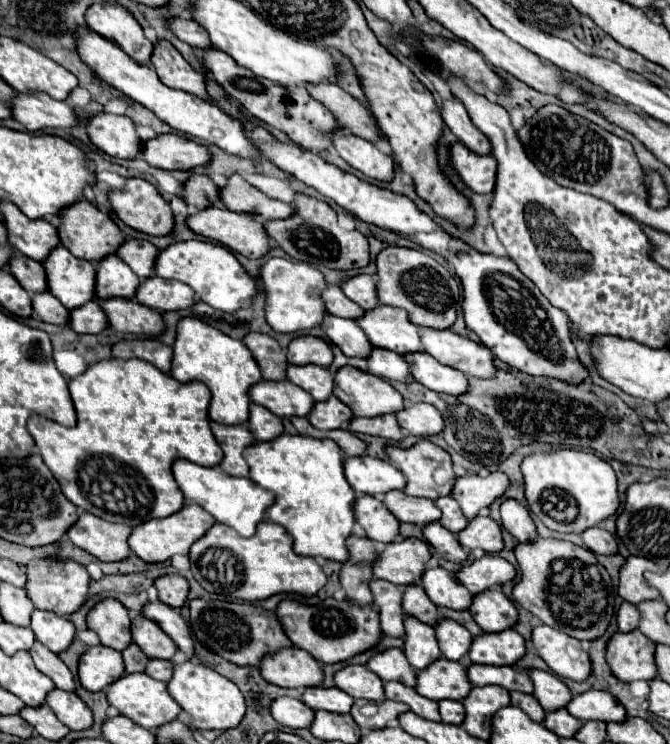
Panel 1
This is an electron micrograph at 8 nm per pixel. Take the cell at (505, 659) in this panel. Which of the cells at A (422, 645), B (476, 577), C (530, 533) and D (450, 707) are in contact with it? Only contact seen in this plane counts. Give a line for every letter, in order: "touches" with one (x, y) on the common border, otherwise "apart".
A: apart
B: apart
C: apart
D: apart

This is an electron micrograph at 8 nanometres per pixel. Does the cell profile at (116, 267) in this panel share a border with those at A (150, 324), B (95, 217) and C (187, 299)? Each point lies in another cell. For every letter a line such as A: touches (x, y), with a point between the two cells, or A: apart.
A: touches (115, 297)
B: touches (105, 257)
C: touches (137, 290)

